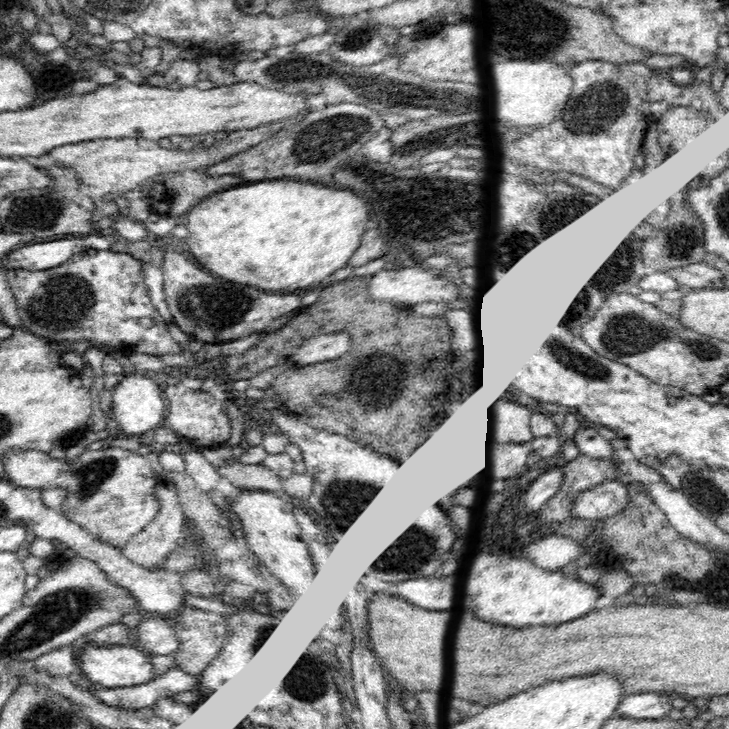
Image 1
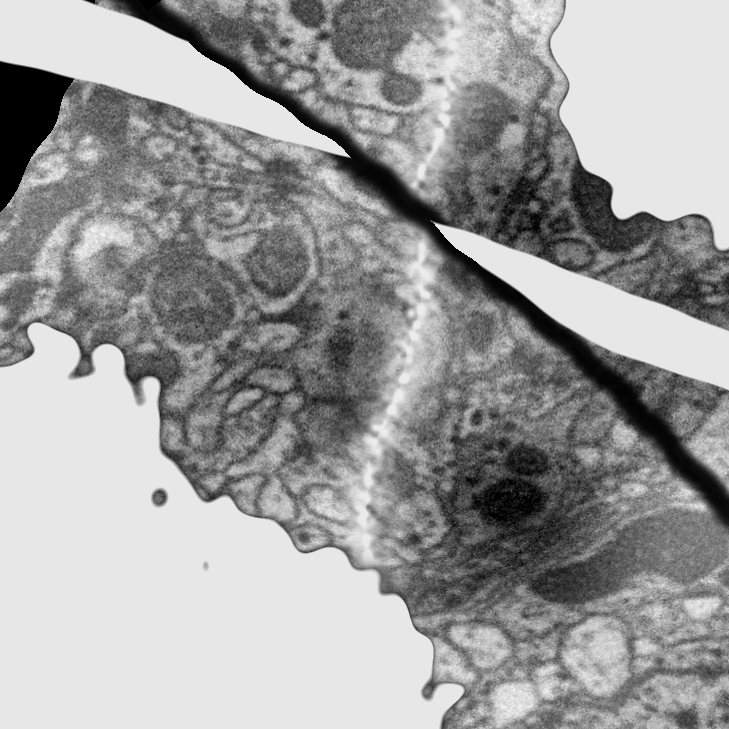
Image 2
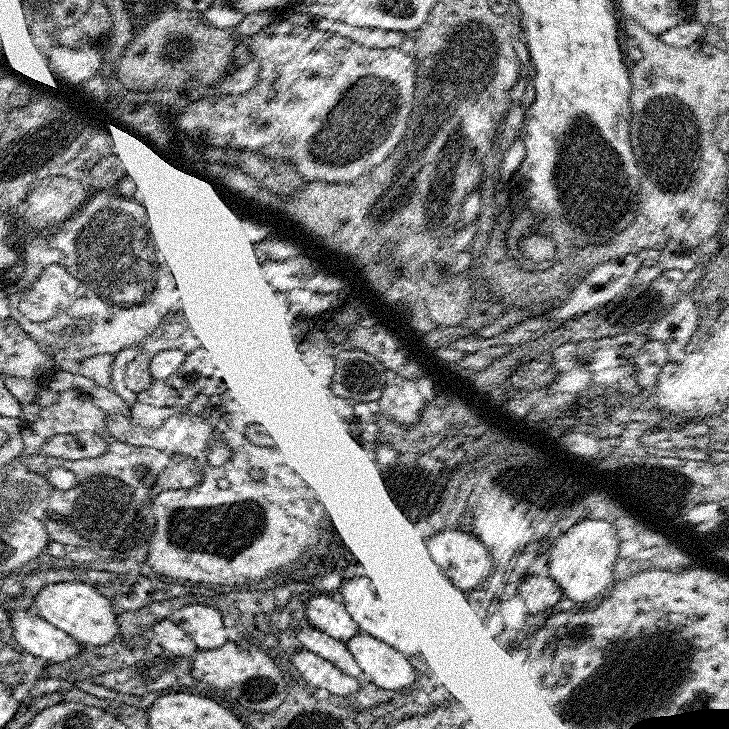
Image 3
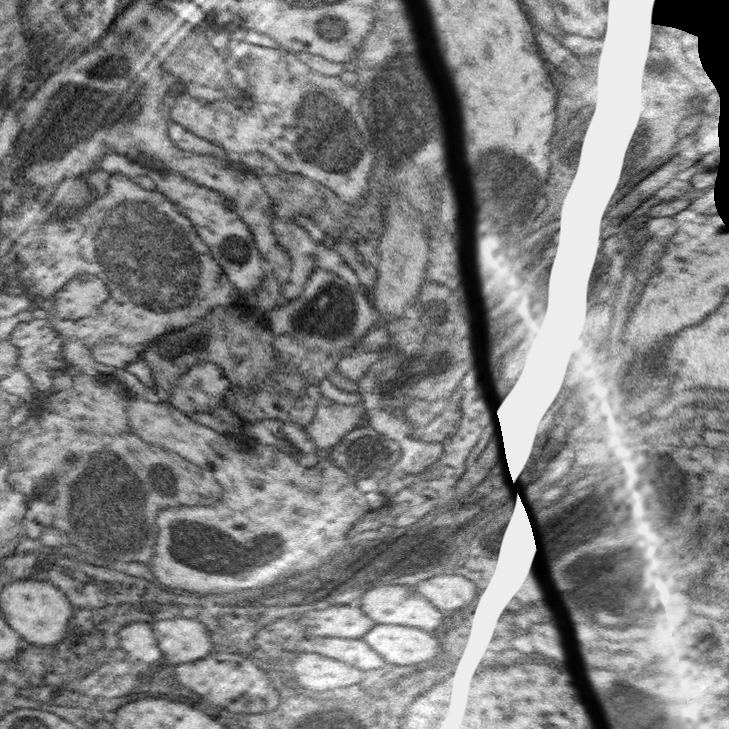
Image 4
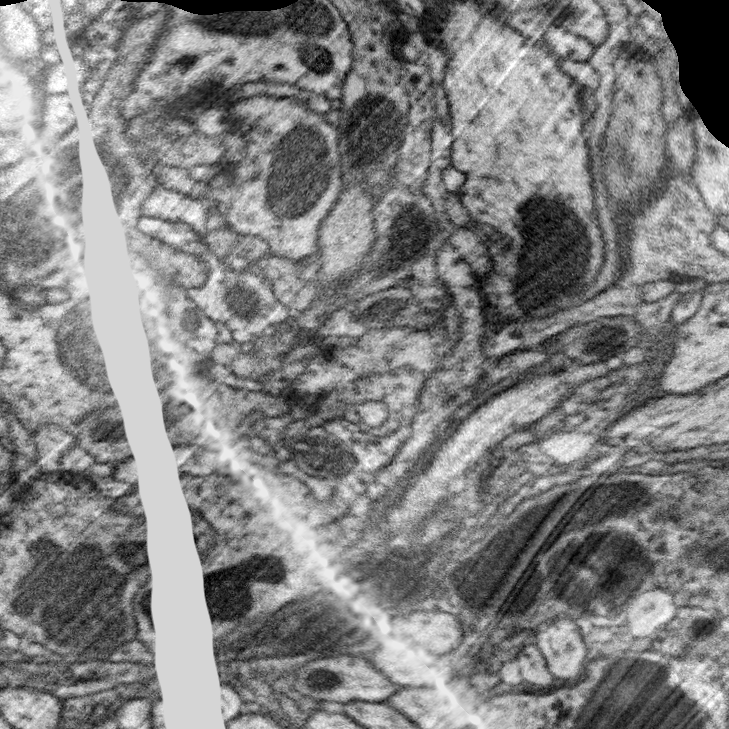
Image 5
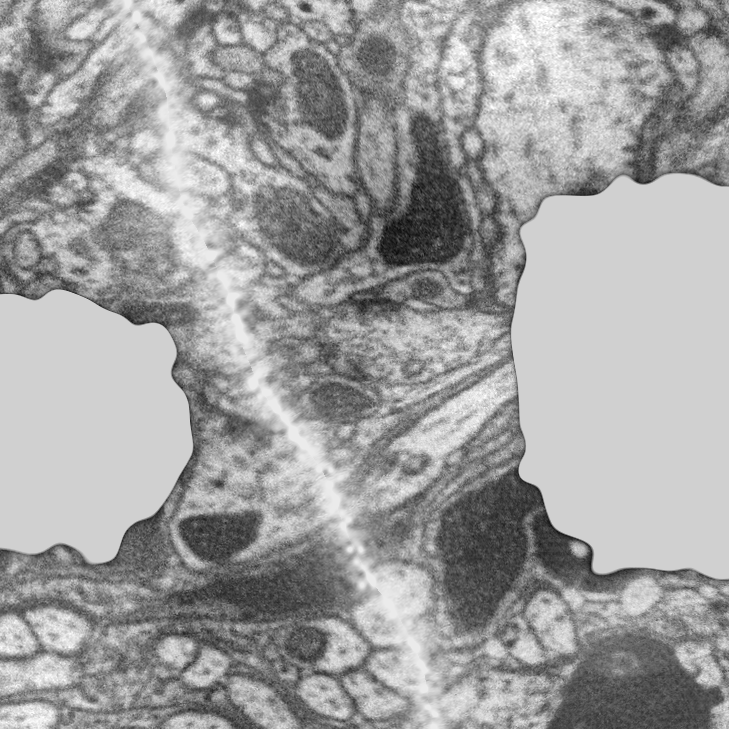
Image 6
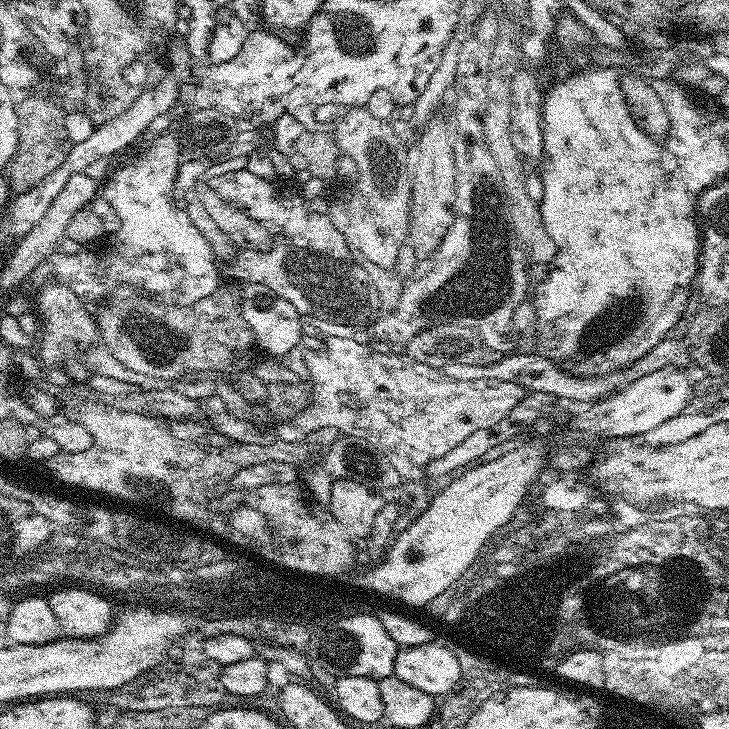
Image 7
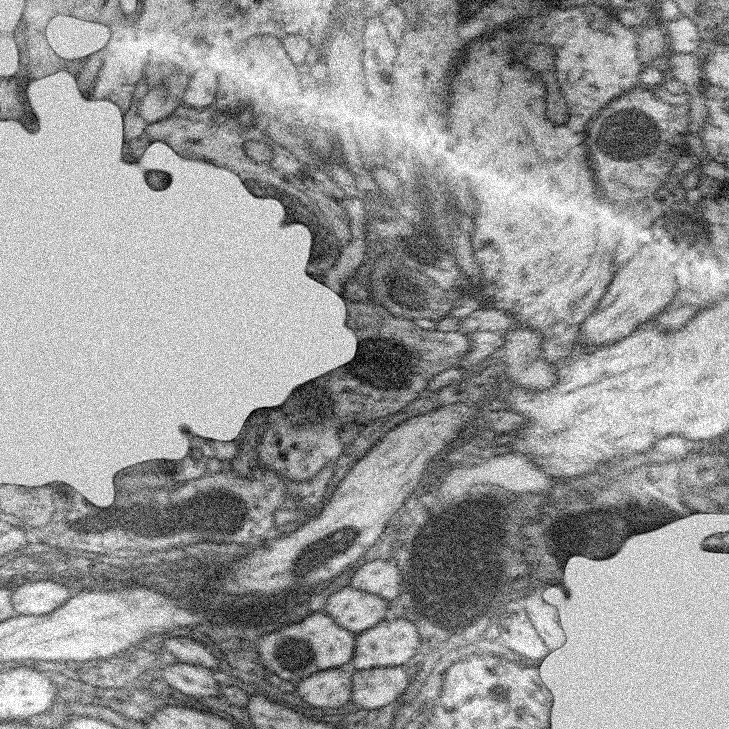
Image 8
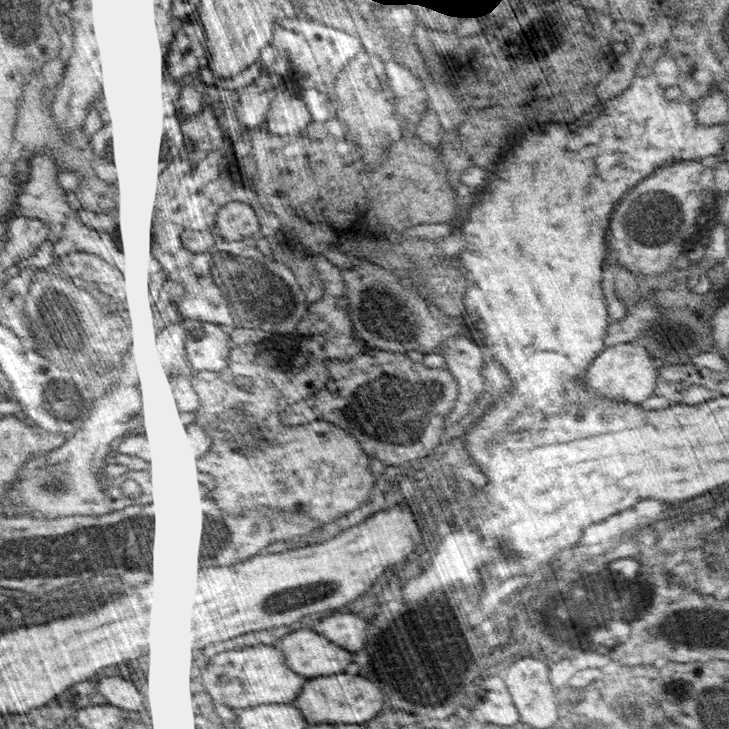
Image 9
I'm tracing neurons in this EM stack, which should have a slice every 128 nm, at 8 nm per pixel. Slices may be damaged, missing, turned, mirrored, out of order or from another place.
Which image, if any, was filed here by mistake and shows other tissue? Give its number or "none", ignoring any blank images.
1

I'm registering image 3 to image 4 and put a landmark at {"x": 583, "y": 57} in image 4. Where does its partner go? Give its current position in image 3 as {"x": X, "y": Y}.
{"x": 655, "y": 46}

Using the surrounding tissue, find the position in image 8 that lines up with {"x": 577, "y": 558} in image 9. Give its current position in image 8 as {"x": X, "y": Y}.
{"x": 592, "y": 494}

